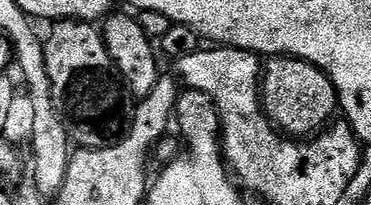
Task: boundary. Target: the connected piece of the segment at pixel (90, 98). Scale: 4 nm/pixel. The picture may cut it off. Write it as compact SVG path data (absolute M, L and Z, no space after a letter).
M61 19L44 39L46 73L50 73L50 89L54 97L54 109L60 114L68 138L77 148L97 151L109 147L128 130L130 116L134 110L128 90L104 44L103 34L93 24L78 19Z

